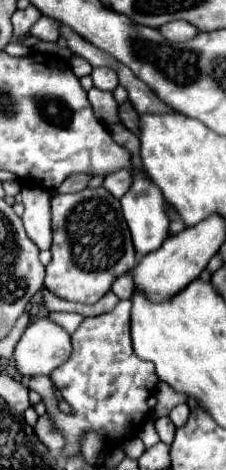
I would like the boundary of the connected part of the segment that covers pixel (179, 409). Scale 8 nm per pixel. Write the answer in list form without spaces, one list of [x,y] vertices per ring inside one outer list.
[[[181,403],[181,405],[173,407],[173,411],[169,413],[169,417],[171,417],[171,421],[175,423],[175,427],[185,425],[185,421],[187,421],[187,417],[189,417],[189,407],[187,407],[187,403]]]

